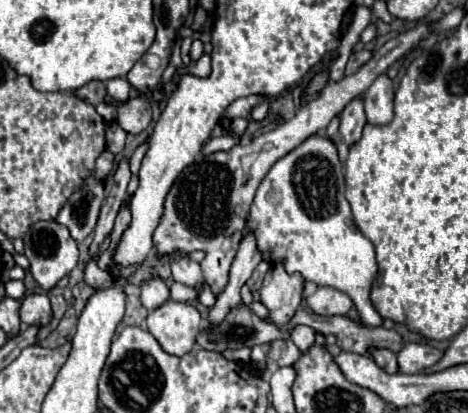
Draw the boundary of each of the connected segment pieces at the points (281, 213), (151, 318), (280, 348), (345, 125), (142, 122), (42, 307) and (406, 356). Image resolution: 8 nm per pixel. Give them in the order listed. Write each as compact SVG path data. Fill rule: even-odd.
M316 133L302 141L296 149L286 153L282 159L278 159L264 181L260 183L256 197L250 205L248 217L246 217L246 233L252 233L258 245L258 251L262 253L264 261L278 263L280 259L284 261L284 269L288 273L300 273L304 281L312 281L316 285L326 285L334 287L342 293L346 293L354 305L360 311L362 323L370 327L380 327L382 317L370 303L370 287L372 279L376 277L376 255L374 255L374 245L368 237L360 233L360 229L354 225L350 205L344 197L344 169L338 159L338 149L332 139L328 139L324 133Z
M168 299L164 305L148 313L146 327L166 353L182 357L192 351L200 321L200 311L194 305Z
M282 339L272 341L270 347L268 347L268 359L278 363L280 367L294 365L300 359L300 355L302 355L300 349L290 339L286 339L286 341L282 341Z
M354 97L342 111L342 121L340 121L340 133L348 145L356 143L360 139L360 131L364 129L366 115L364 115L364 101L360 97Z
M134 97L118 103L118 125L126 133L140 133L152 121L152 107L146 97Z
M26 295L22 299L20 319L26 325L46 327L50 323L50 319L52 319L52 309L50 309L48 297L46 295Z
M406 343L398 351L398 369L400 373L420 373L426 367L432 367L434 363L440 361L442 351L422 345L422 343Z

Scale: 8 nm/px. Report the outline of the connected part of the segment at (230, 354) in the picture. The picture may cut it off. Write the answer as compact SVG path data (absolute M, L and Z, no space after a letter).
M248 347L238 350L227 349L222 353L222 355L231 361L247 363L250 361L251 349Z

